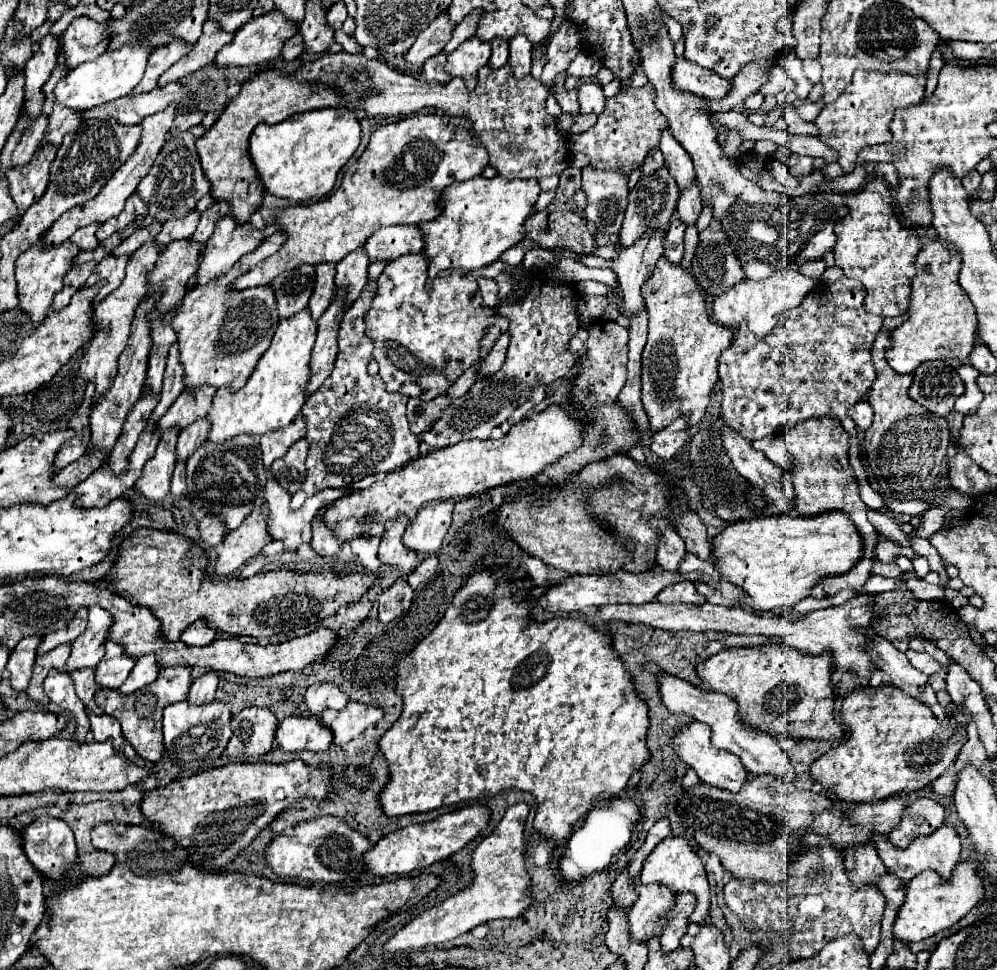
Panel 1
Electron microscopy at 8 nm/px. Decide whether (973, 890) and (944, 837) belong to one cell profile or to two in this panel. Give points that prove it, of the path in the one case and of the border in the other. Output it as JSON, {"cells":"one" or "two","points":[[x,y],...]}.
{"cells":"two","points":[[904,883],[907,883],[910,877],[915,877],[918,873],[929,870],[936,872],[940,879],[950,880],[955,866],[960,861]]}

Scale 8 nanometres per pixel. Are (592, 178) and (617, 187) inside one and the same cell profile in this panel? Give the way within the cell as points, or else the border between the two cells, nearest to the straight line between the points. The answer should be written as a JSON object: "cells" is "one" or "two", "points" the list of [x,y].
{"cells":"one","points":[[606,176]]}

